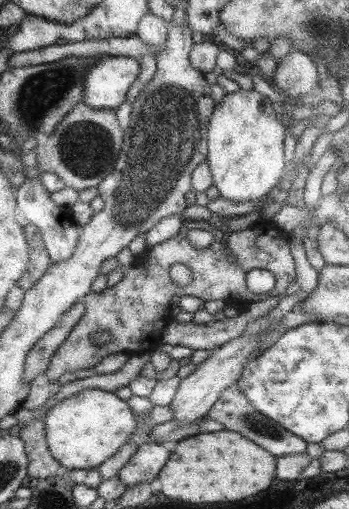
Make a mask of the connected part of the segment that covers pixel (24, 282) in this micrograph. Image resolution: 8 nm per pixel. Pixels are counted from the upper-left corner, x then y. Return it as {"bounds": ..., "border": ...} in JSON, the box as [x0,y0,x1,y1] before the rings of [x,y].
{"bounds":[16,223,51,291],"border":[[[23,223],[23,234],[28,244],[29,261],[23,275],[17,280],[16,287],[27,291],[38,282],[44,271],[51,265],[45,244],[36,226]]]}

